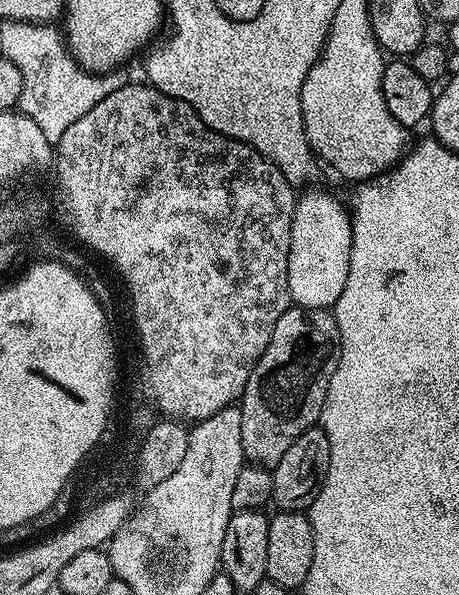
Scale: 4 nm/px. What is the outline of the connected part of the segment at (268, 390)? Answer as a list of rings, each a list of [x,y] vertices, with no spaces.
[[[290,306],[275,321],[271,341],[241,395],[241,444],[250,464],[272,469],[291,441],[320,420],[327,385],[341,356],[341,334],[329,309]]]

